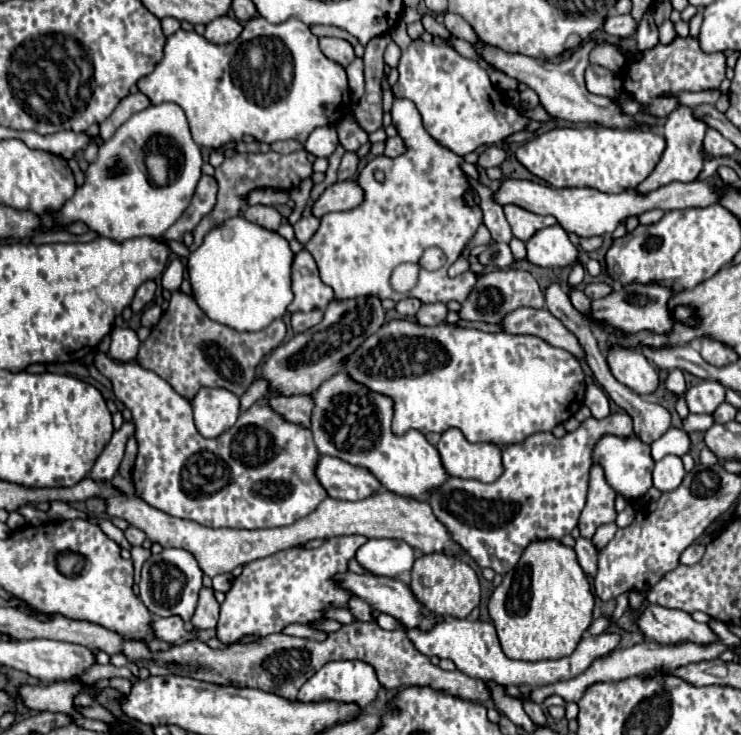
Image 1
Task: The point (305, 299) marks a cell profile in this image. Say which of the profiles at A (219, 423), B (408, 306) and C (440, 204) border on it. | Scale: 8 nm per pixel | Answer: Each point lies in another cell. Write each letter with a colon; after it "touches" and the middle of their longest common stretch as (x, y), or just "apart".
A: apart
B: apart
C: touches (319, 272)

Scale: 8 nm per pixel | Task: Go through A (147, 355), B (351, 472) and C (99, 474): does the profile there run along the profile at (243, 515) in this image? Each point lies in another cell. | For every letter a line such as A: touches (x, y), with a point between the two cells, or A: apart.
A: touches (163, 379)
B: touches (318, 477)
C: touches (134, 427)

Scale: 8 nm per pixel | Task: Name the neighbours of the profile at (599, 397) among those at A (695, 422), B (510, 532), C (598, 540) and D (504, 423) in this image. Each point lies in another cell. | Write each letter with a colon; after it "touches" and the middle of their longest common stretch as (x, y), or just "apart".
A: apart
B: touches (600, 418)
C: apart
D: touches (584, 392)

